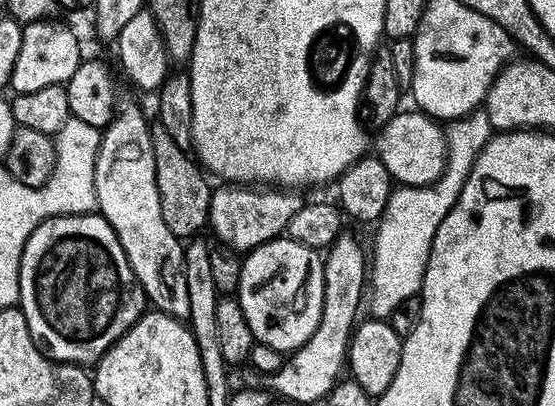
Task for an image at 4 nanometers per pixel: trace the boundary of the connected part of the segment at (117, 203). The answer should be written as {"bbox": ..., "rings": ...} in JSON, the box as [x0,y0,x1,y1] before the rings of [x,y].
{"bbox":[96,101,190,320],"rings":[[[121,101],[118,113],[103,131],[100,152],[96,157],[96,205],[98,213],[114,228],[122,252],[130,260],[130,266],[142,289],[145,299],[155,309],[161,310],[175,318],[186,320],[190,316],[190,296],[186,289],[186,272],[184,271],[185,243],[166,228],[162,220],[162,204],[158,204],[158,180],[154,168],[154,144],[150,122],[132,102]]]}

